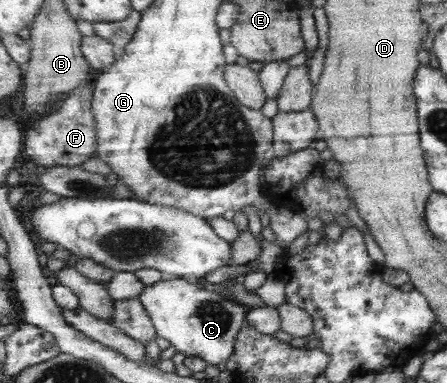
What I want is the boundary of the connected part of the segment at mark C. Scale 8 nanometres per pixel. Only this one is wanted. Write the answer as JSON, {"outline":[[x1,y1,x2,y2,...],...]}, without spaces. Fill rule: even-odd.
{"outline":[[186,278,146,285,138,298,155,324,156,334,170,341,178,352,197,356,216,366,235,355,237,335,245,322,245,309,241,304,224,298,219,292,201,289,195,281]]}

